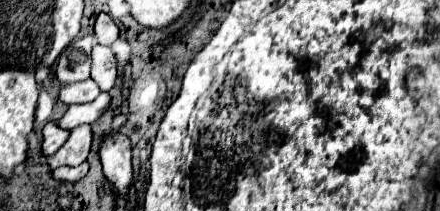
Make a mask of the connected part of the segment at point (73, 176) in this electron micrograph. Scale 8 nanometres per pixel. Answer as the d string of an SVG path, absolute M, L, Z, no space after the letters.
M81 163L77 167L59 167L57 171L53 171L53 179L65 181L65 183L75 183L87 173L87 169L89 169L87 163Z

